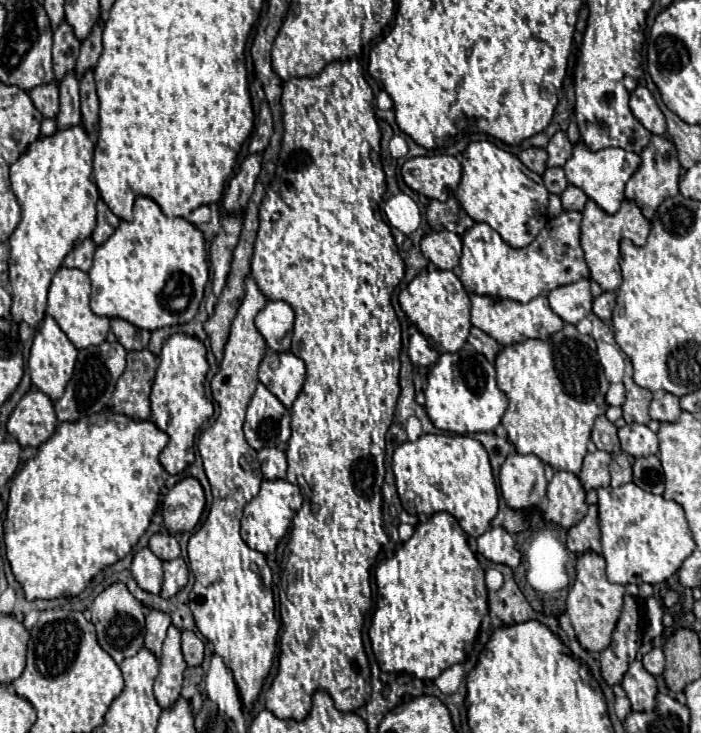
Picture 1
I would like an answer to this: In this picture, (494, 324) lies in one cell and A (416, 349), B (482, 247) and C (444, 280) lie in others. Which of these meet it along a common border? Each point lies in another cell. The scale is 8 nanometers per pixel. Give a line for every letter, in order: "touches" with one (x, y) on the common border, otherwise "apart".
A: apart
B: touches (507, 298)
C: touches (469, 308)

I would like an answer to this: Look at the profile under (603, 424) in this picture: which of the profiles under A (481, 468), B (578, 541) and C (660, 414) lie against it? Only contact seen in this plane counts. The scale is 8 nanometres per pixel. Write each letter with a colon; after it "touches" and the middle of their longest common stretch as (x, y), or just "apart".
A: apart
B: apart
C: apart

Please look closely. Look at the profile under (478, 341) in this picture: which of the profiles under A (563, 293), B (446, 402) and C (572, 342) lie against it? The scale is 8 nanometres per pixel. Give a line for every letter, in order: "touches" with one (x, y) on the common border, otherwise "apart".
A: apart
B: touches (480, 352)
C: touches (496, 354)

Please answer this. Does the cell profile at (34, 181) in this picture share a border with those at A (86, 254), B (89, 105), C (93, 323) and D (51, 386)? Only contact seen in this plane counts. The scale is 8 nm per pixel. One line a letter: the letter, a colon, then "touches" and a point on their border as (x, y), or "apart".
A: touches (73, 247)
B: touches (86, 129)
C: touches (48, 289)
D: touches (40, 322)

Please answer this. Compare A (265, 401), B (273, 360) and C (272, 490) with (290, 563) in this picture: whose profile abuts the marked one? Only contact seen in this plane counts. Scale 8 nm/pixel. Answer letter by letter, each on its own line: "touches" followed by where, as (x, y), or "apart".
A: touches (290, 429)
B: touches (304, 379)
C: touches (300, 496)

